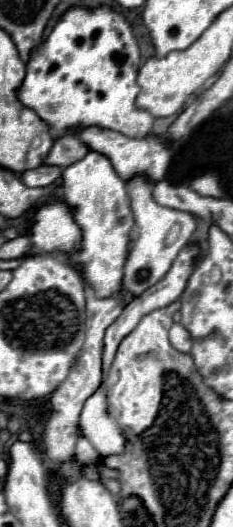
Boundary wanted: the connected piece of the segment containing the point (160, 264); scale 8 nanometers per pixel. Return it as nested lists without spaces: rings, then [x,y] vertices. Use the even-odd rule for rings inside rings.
[[[143,176],[131,178],[127,182],[127,194],[131,198],[131,208],[133,208],[133,218],[135,218],[137,230],[139,230],[139,238],[135,240],[133,248],[129,250],[129,256],[127,256],[127,262],[125,262],[123,288],[129,294],[139,296],[147,288],[155,286],[167,274],[167,270],[171,268],[171,264],[177,258],[177,254],[181,252],[181,248],[185,248],[187,242],[191,240],[191,234],[195,232],[197,222],[187,212],[159,206],[151,196],[149,180],[143,178]]]

